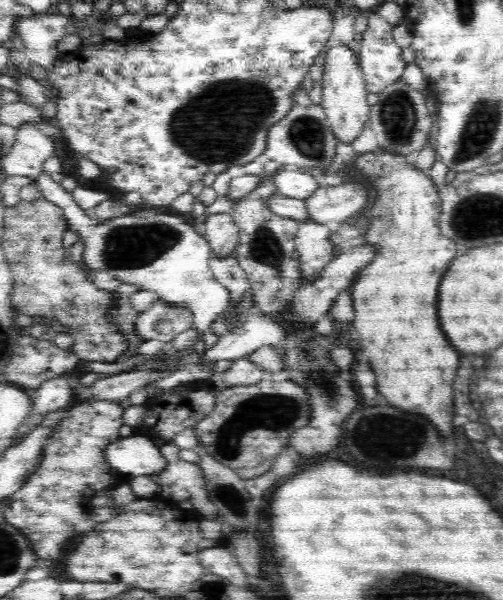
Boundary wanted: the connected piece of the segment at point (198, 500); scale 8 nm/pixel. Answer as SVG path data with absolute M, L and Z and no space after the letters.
M173 440L162 442L159 449L167 464L164 470L155 475L160 485L158 495L175 501L176 504L180 501L192 503L200 517L206 519L219 517L218 508L204 490L204 477L198 464L180 460L181 450Z

